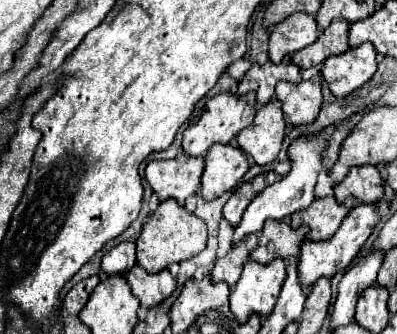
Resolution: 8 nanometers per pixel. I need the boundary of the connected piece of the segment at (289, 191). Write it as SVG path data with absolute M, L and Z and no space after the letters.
M312 133L312 135L302 135L302 137L298 137L290 143L290 147L288 147L288 157L292 161L290 173L286 177L282 177L282 181L276 181L274 185L266 187L260 195L256 195L256 199L244 211L244 217L242 217L240 225L236 225L234 243L240 241L248 233L258 233L264 227L266 219L280 221L280 219L312 205L312 201L316 199L314 197L314 187L316 187L318 175L324 171L324 153L330 145L330 139L332 139L332 133L326 133L326 135Z

